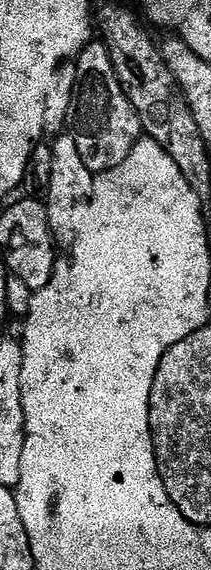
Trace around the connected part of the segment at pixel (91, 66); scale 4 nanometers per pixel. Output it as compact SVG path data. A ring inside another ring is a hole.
M91 40L76 58L68 133L76 139L84 167L88 167L88 171L95 175L112 167L120 167L120 163L128 159L132 147L144 136L140 119L116 79L108 47L101 40Z

